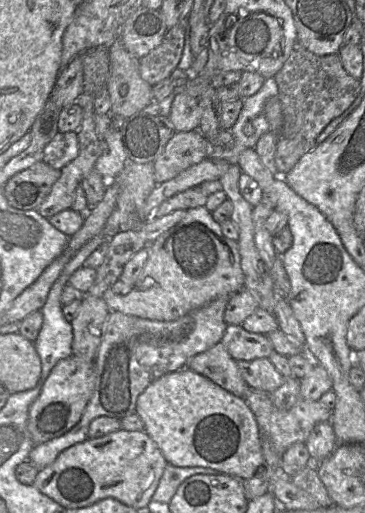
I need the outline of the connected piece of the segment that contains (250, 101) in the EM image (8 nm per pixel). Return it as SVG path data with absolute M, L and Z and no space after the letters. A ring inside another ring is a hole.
M267 78L261 88L252 96L242 99L242 108L235 124L228 129L232 135L231 147L209 145L208 156L222 158L238 165L240 153L247 148L254 148L261 135L270 131L265 117L264 106L267 100L278 96L278 86L274 78Z

